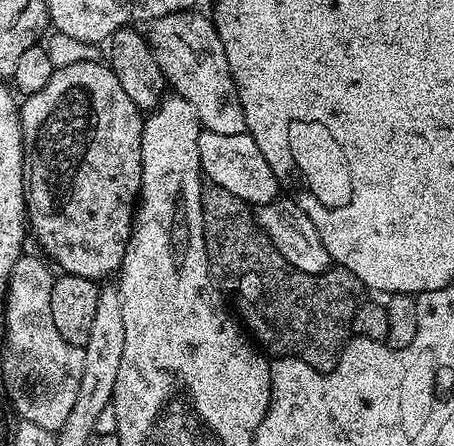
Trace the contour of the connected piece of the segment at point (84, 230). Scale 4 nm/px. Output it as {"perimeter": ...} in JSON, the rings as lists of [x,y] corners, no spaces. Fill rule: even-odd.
{"perimeter":[[[99,60],[72,62],[54,70],[50,75],[50,83],[42,87],[42,91],[34,91],[23,98],[19,106],[20,130],[22,131],[22,147],[24,148],[24,208],[26,221],[30,226],[30,233],[36,236],[38,244],[44,248],[43,256],[53,266],[61,265],[64,273],[82,275],[82,279],[90,279],[97,283],[103,282],[117,272],[124,258],[128,240],[132,234],[132,219],[136,215],[136,206],[140,195],[142,183],[142,131],[144,130],[144,117],[142,110],[137,107],[122,91],[122,83],[118,83],[118,75],[109,69],[107,64]]]}

